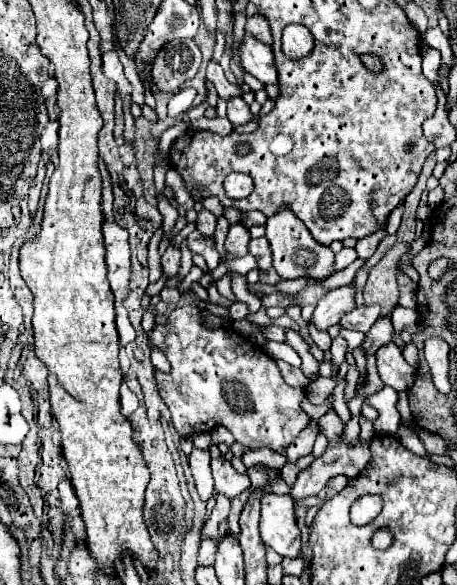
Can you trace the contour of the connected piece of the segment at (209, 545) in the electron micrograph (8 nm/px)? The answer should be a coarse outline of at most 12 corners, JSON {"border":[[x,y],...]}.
{"border":[[202,540],[198,564],[212,566],[218,540]]}

